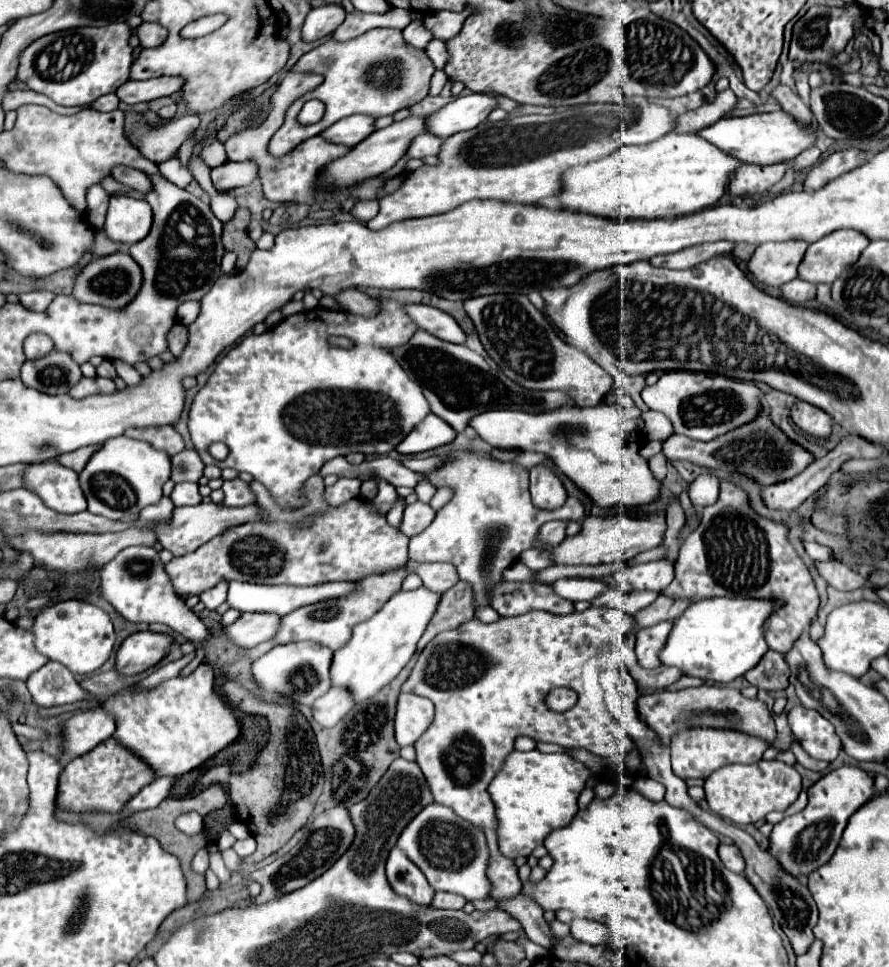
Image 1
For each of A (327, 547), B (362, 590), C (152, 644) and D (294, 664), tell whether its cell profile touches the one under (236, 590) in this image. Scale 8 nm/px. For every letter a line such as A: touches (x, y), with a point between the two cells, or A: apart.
A: touches (290, 584)
B: touches (321, 601)
C: apart
D: apart

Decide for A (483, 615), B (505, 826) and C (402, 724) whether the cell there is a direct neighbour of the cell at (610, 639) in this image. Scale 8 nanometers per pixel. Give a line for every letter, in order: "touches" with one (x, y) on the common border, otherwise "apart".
A: touches (486, 622)
B: touches (494, 810)
C: touches (433, 709)

